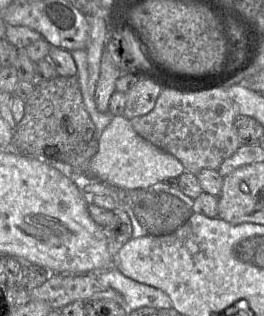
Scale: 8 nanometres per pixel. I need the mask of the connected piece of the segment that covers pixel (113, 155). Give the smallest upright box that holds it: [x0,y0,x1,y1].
[45,116,185,189]

